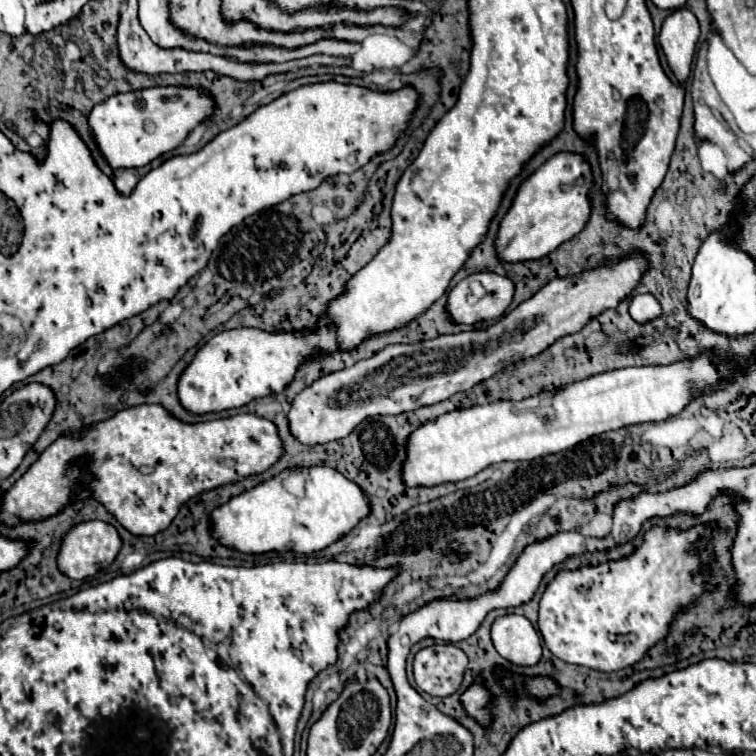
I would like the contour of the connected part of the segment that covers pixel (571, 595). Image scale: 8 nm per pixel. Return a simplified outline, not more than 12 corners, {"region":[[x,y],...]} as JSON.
{"region":[[653,528],[625,560],[559,572],[539,630],[563,662],[641,660],[709,558]]}

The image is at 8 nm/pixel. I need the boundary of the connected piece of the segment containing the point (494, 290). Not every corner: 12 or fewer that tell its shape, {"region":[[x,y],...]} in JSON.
{"region":[[471,274],[447,294],[455,324],[497,320],[513,282]]}

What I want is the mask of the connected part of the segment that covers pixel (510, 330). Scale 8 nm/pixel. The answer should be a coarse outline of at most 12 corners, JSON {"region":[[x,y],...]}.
{"region":[[645,254],[555,278],[487,330],[387,346],[299,392],[311,446],[471,390],[617,306]]}

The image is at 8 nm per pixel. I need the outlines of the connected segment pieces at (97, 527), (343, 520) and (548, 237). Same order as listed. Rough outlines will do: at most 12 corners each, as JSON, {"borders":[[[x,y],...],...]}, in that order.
{"borders":[[[77,524],[57,564],[75,580],[111,566],[121,550],[115,526]],[[327,466],[305,494],[291,470],[211,514],[213,536],[245,554],[311,554],[367,514],[363,490]],[[561,152],[523,180],[493,242],[509,264],[579,234],[591,170]]]}

